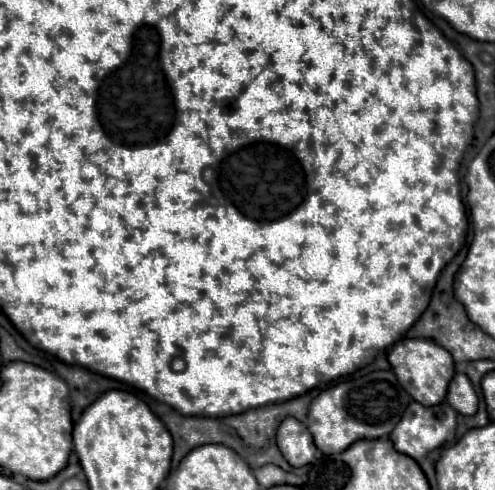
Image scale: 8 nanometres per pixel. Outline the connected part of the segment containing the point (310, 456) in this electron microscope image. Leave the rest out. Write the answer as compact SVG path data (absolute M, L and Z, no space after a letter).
M284 418L278 428L278 448L290 466L306 466L314 460L316 446L308 428L296 418Z

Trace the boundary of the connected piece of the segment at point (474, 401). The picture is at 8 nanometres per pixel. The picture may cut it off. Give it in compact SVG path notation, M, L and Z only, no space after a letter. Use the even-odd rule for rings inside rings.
M460 372L454 374L454 378L450 380L446 400L460 414L474 414L478 408L478 396L472 388L470 378L466 374L460 374Z

